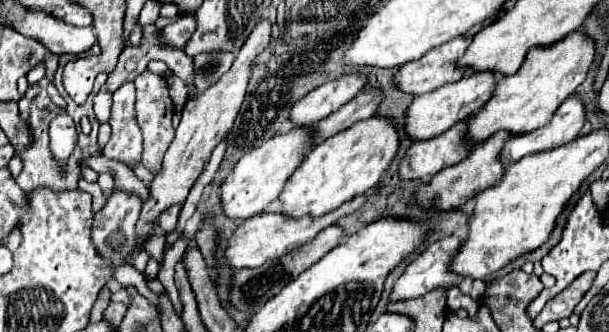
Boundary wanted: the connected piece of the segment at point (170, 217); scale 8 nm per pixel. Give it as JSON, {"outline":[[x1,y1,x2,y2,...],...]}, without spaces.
{"outline":[[174,204,174,206,170,206,170,210,162,212,162,218,158,220,162,234,168,234,168,232,174,230,176,220,178,220,178,212,180,212,180,204]]}

